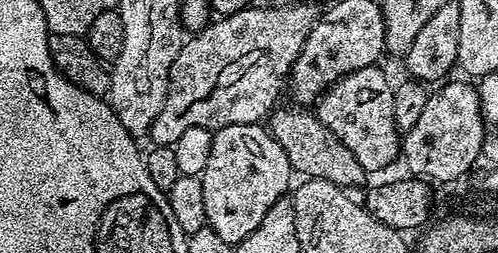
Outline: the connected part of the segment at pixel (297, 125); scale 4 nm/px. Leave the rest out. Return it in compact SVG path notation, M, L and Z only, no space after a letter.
M296 105L289 106L290 107L279 106L277 110L269 116L268 130L271 137L280 145L280 149L284 149L291 168L293 168L297 174L299 171L302 177L306 179L332 181L336 186L343 189L354 189L350 187L358 187L365 179L368 179L367 171L362 168L360 161L356 161L356 153L352 153L352 149L348 149L348 145L344 145L344 141L340 141L340 137L336 137L336 133L332 133L332 129L328 129L328 125L324 125L313 110L301 109Z

